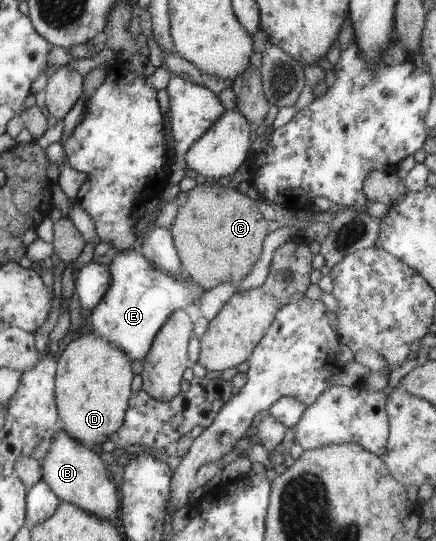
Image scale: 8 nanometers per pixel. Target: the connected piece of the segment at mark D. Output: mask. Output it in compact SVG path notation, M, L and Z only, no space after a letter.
M79 332L68 337L55 355L56 375L54 376L54 396L57 419L60 427L74 440L92 449L108 441L108 436L116 432L122 424L124 410L131 394L130 383L133 378L131 361L128 356L112 346L108 340L96 336L94 332Z

